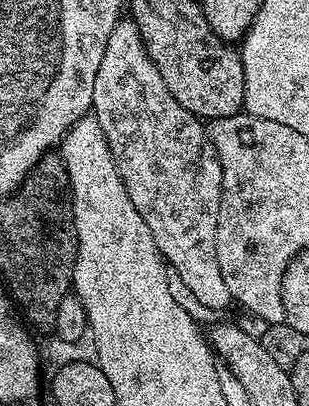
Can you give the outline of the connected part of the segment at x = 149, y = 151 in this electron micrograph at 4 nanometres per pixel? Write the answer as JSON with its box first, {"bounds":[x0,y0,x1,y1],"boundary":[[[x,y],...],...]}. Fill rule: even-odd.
{"bounds":[91,19,232,311],"boundary":[[[132,19],[119,20],[113,31],[109,31],[109,43],[105,43],[105,55],[101,55],[97,79],[93,79],[91,107],[97,123],[101,123],[101,131],[105,131],[111,158],[125,183],[129,199],[133,199],[133,207],[137,207],[141,219],[145,219],[145,227],[149,227],[170,271],[182,277],[189,291],[212,311],[230,306],[232,299],[225,279],[221,279],[215,246],[223,190],[221,163],[211,146],[204,122],[185,111],[185,107],[173,99],[169,87],[165,87],[165,79],[161,79],[161,71],[157,71],[153,59],[149,59],[141,31],[137,31],[137,23]]]}

